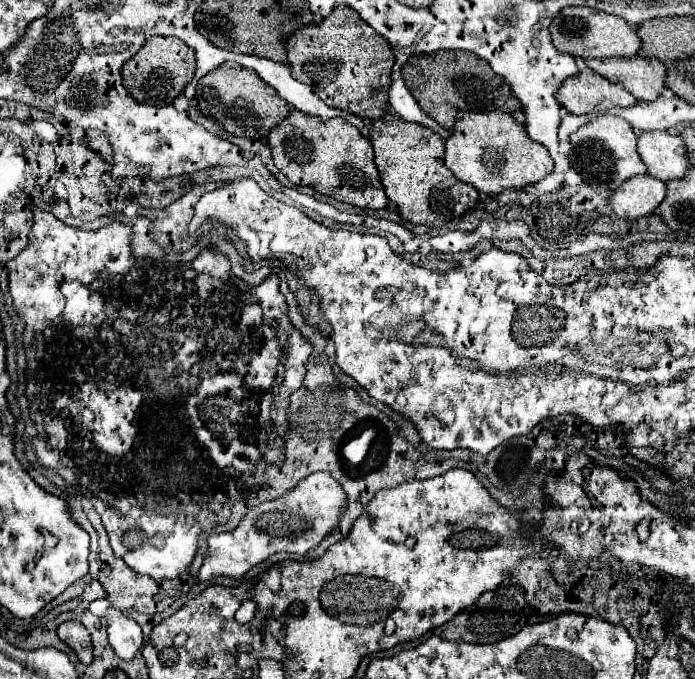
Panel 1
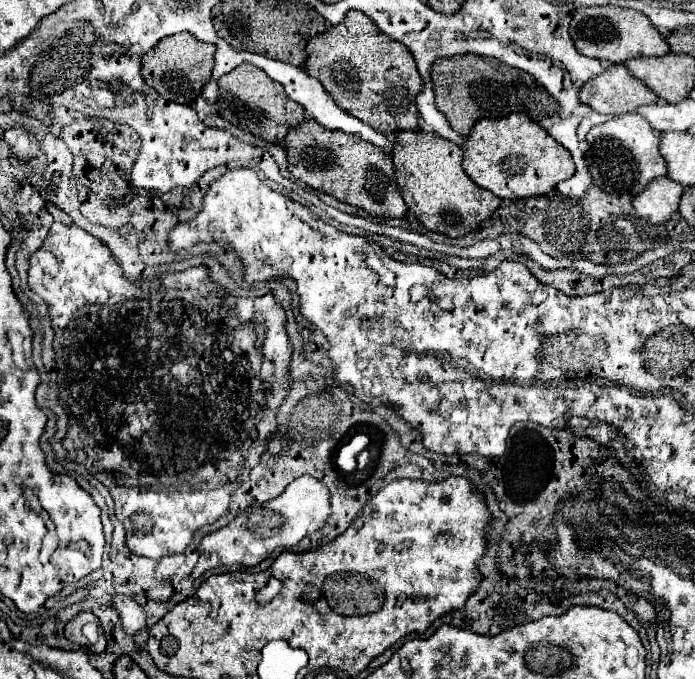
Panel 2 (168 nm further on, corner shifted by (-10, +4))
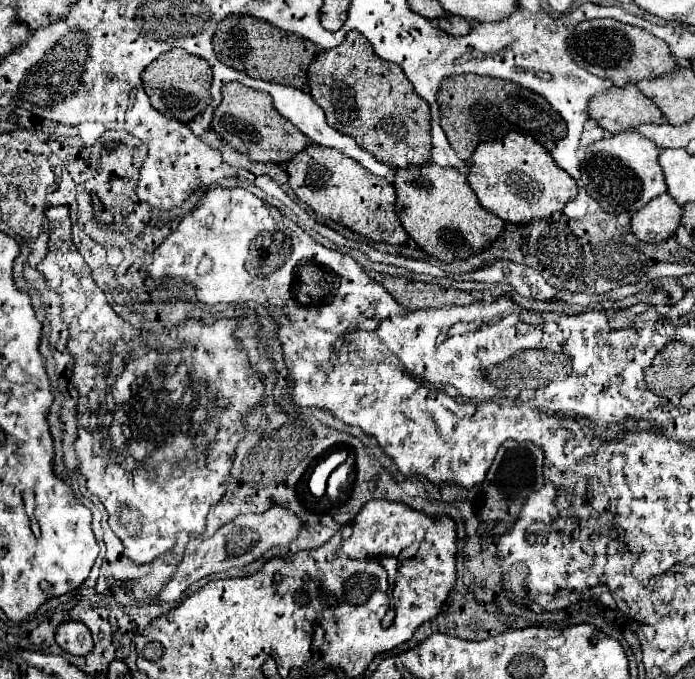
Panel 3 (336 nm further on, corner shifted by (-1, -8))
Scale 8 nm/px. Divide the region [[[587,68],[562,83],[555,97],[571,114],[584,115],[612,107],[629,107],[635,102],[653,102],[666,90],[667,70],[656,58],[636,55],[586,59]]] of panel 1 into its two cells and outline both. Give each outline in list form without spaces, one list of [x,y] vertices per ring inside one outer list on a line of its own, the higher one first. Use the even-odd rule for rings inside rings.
[[[636,55],[586,59],[587,68],[606,77],[613,84],[621,84],[640,102],[653,102],[666,90],[667,70],[656,58]]]
[[[584,68],[578,75],[564,81],[555,97],[560,106],[576,115],[600,112],[616,106],[629,107],[637,102],[621,84],[613,84],[590,68]]]

